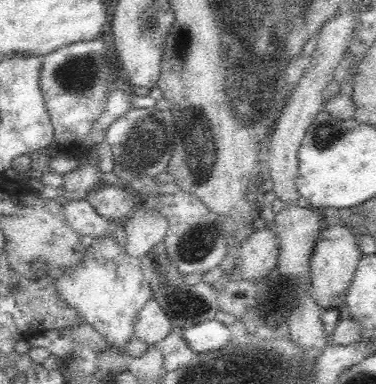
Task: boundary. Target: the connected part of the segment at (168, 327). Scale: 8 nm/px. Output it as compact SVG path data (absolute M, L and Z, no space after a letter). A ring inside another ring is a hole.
M151 298L140 309L135 323L135 339L149 346L161 342L175 329L163 308Z

